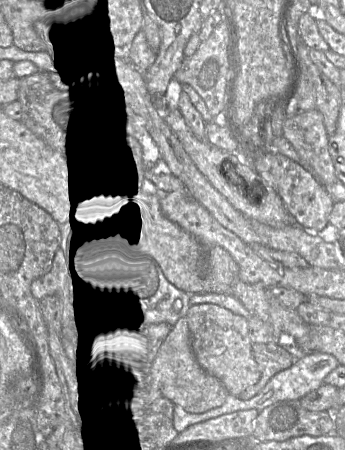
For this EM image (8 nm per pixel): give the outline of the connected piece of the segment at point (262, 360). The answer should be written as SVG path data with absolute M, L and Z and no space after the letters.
M252 343L250 352L259 368L260 378L237 395L241 400L254 397L275 374L289 368L299 358L292 346L281 346L278 343Z

